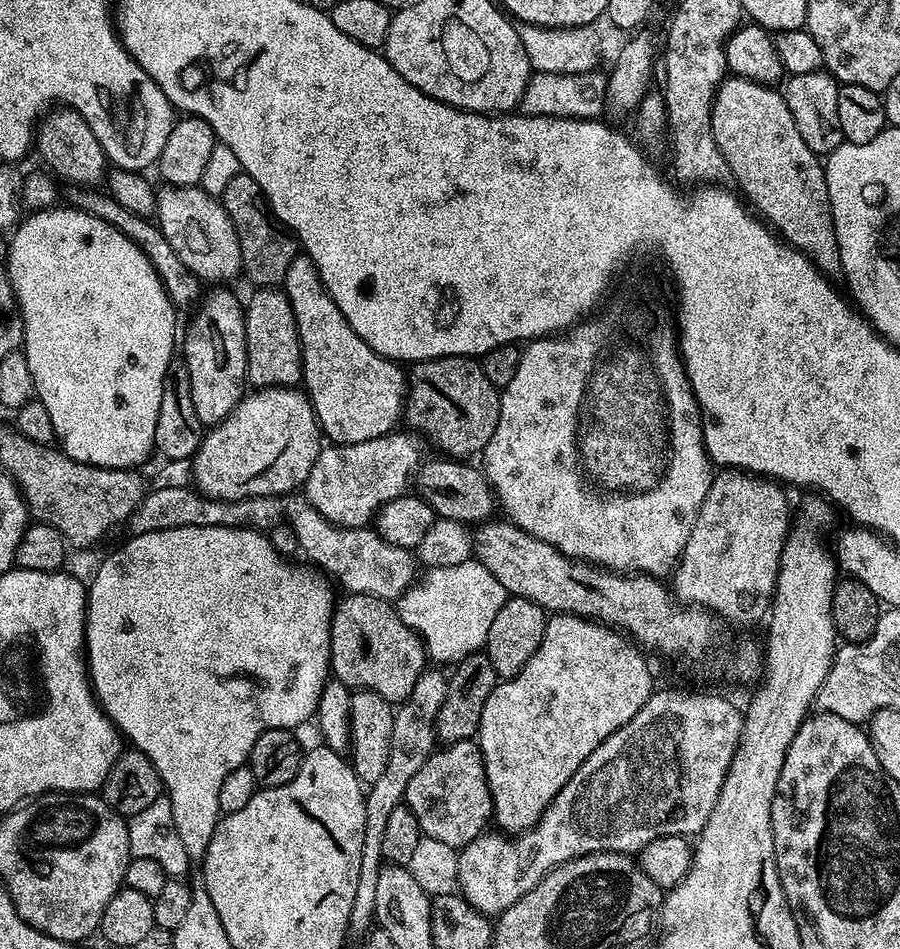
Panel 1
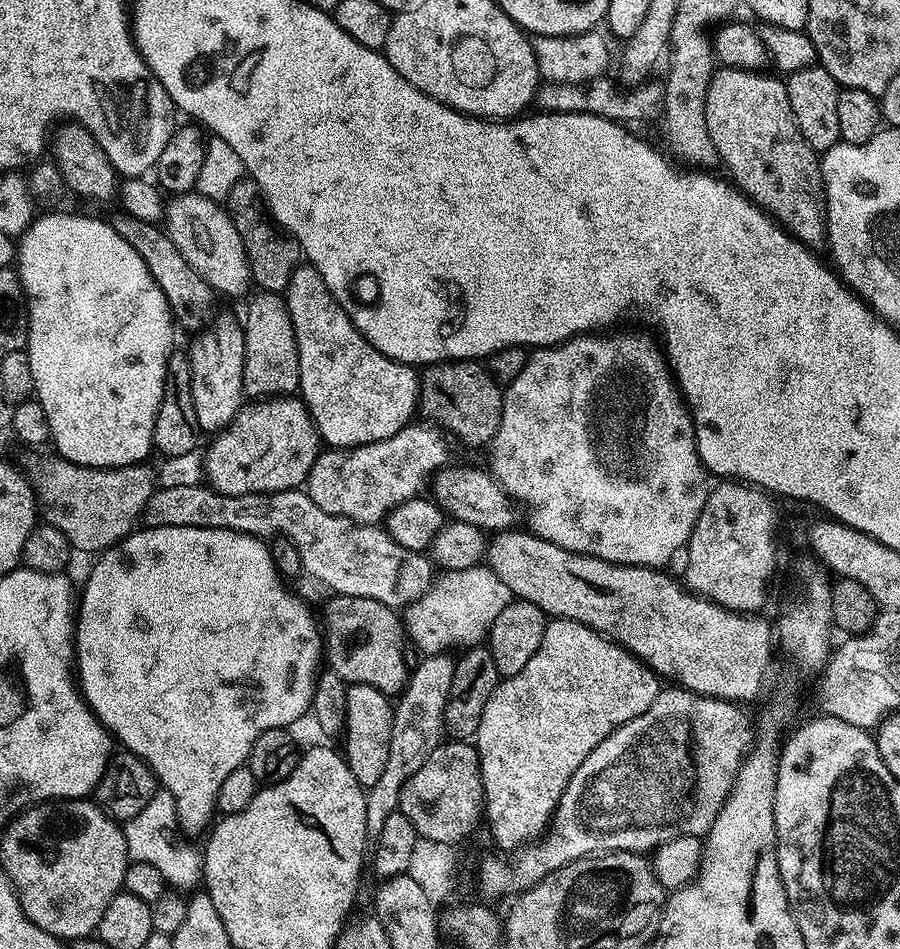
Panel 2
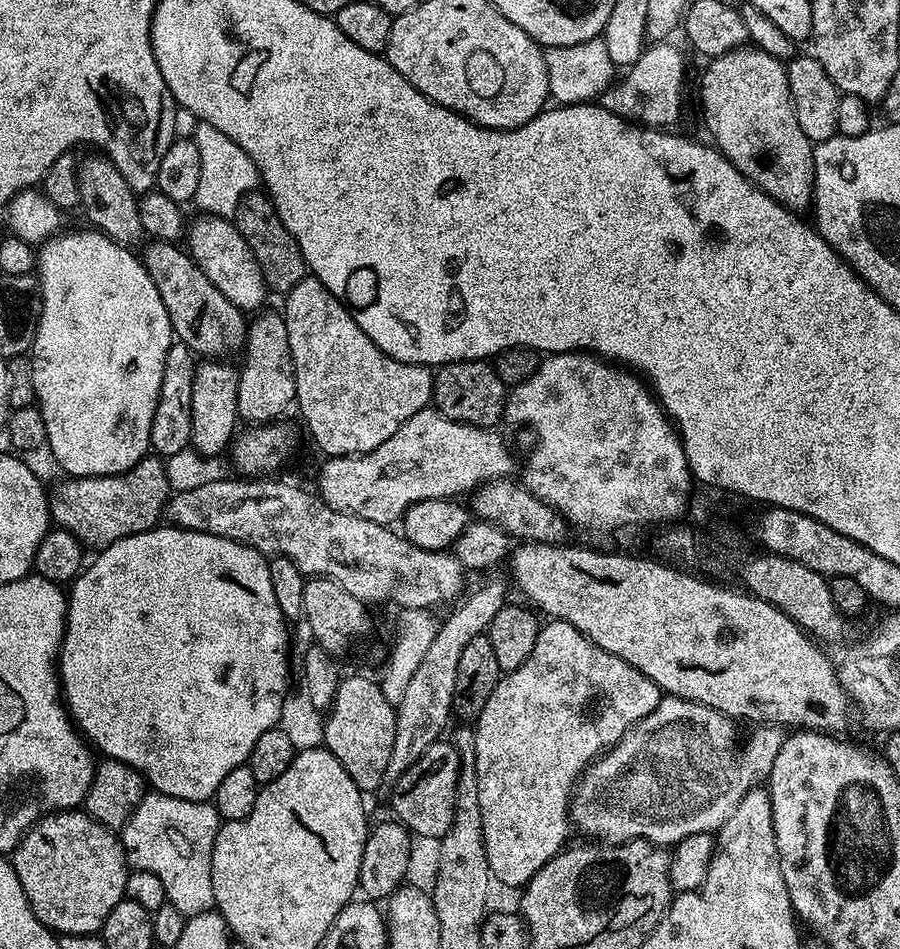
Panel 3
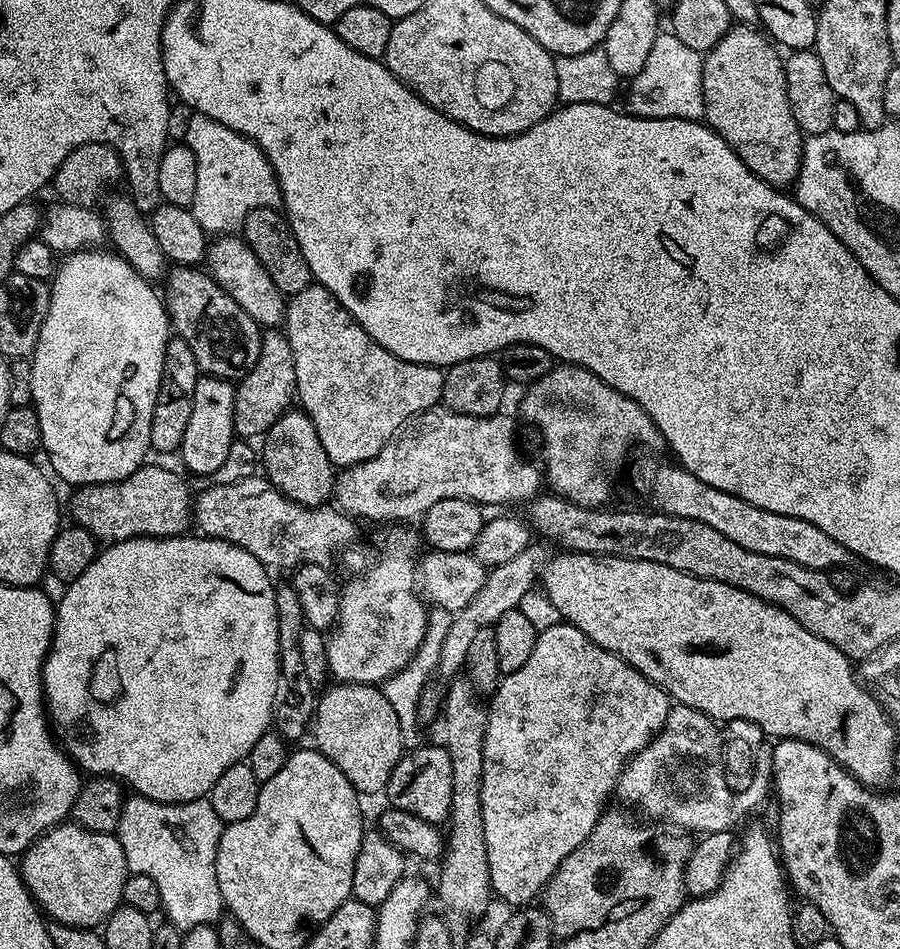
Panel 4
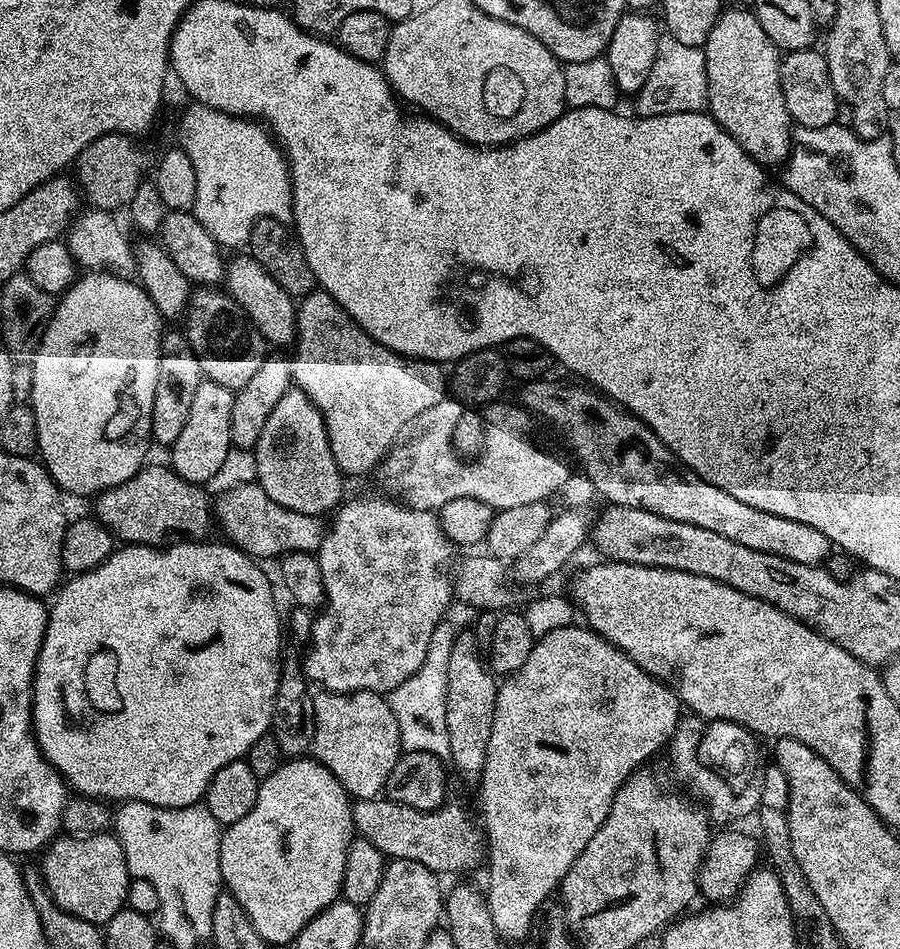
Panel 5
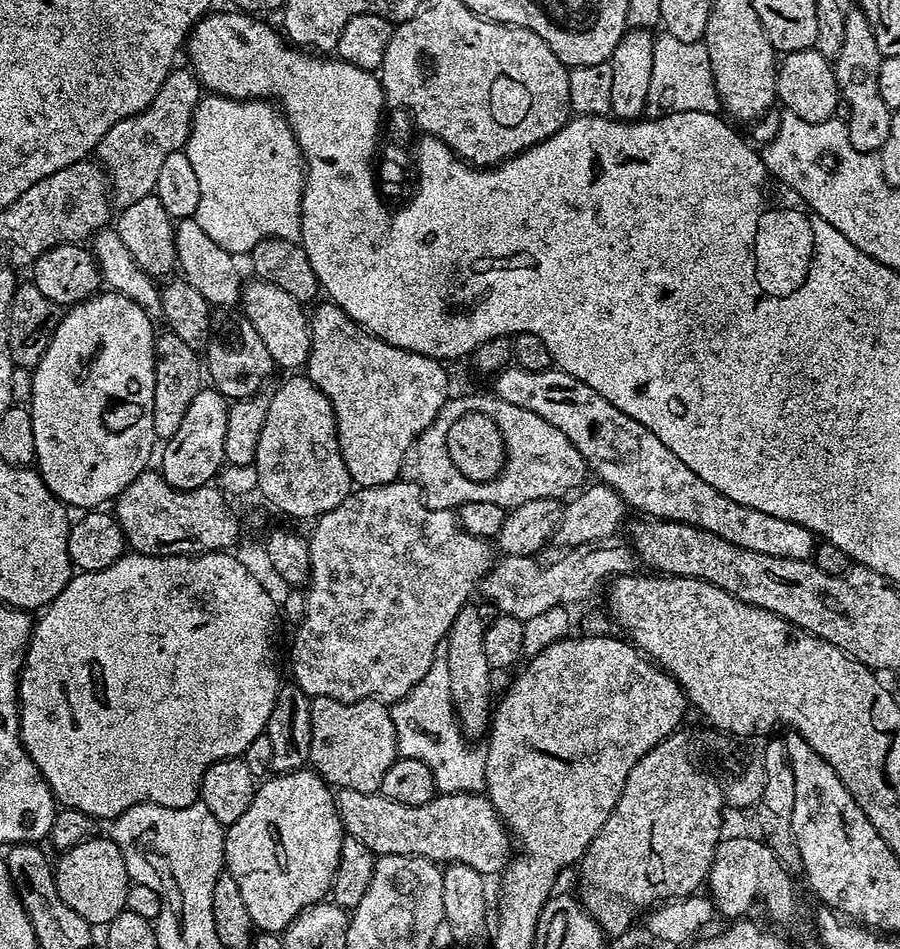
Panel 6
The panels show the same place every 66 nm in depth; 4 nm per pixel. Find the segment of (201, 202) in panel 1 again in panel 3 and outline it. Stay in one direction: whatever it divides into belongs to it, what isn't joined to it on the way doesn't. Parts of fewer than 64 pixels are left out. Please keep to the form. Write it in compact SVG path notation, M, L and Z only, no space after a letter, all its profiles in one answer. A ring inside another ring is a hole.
M207 214L197 215L197 220L187 225L186 228L186 251L192 261L238 306L245 314L255 313L263 309L264 296L269 295L268 285L264 282L264 275L258 266L258 258L254 258L254 250L246 246L246 238L238 234L235 223L231 219L222 216L210 216Z

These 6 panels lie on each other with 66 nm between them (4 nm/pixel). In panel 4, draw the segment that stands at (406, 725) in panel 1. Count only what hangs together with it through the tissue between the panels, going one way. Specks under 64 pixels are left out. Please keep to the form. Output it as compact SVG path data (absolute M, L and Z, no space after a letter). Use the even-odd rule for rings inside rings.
M544 542L529 543L522 554L510 558L510 562L502 562L502 566L491 569L484 580L482 590L474 594L474 598L462 611L455 613L449 633L446 634L446 642L442 642L442 654L440 655L439 675L452 678L463 669L466 650L470 650L470 641L477 636L478 630L491 628L510 610L519 606L519 600L527 591L535 589L542 576L542 569L550 559L549 545Z

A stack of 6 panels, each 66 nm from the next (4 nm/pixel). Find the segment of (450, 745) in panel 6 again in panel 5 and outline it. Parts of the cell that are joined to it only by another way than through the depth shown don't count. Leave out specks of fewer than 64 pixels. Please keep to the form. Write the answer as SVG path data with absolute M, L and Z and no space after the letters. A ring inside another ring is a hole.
M445 618L434 628L430 646L426 650L426 659L422 666L402 686L387 693L386 699L394 718L398 721L400 747L404 752L425 752L441 758L450 757L450 730L446 730L446 674L450 666L450 650L454 650L457 625Z

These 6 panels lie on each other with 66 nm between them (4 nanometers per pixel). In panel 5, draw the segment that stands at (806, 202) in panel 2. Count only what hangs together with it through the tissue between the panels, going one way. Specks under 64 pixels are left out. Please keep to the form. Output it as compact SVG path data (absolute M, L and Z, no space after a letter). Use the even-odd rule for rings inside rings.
M725 7L702 46L708 79L707 111L761 166L783 165L792 155L794 125L782 94L782 52L762 30L755 11L745 8Z

